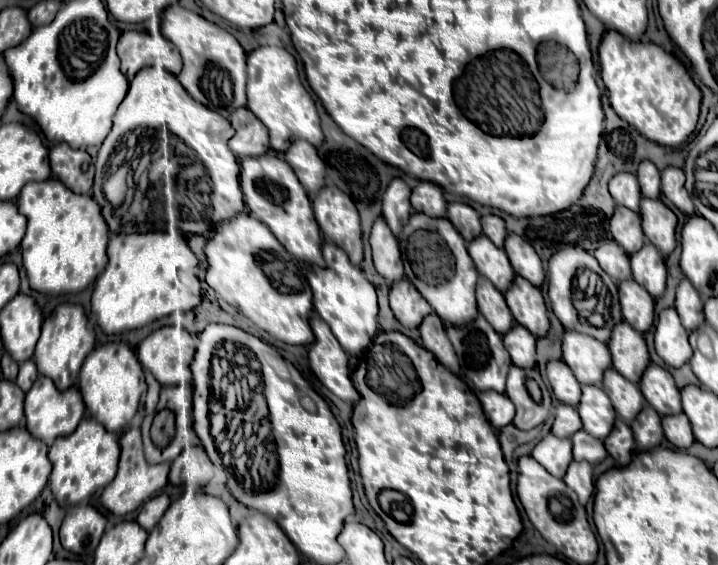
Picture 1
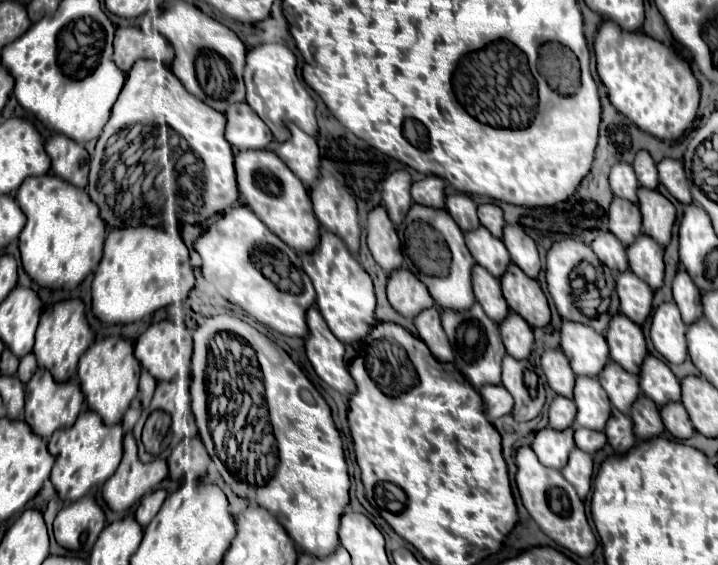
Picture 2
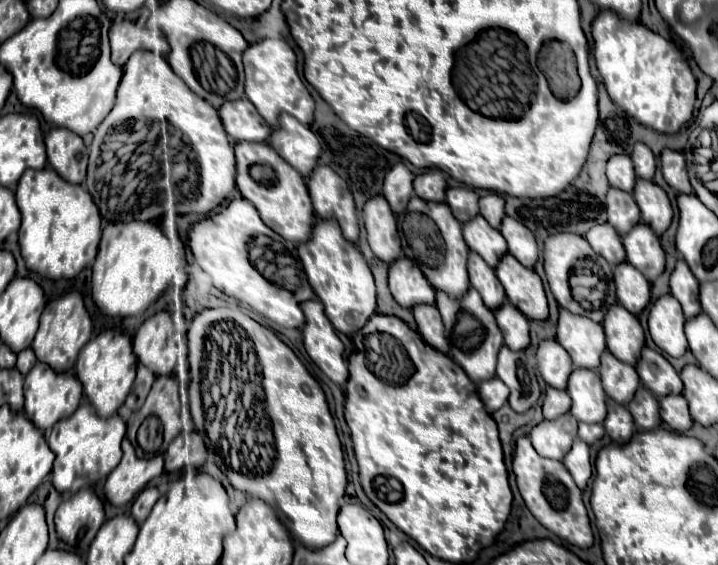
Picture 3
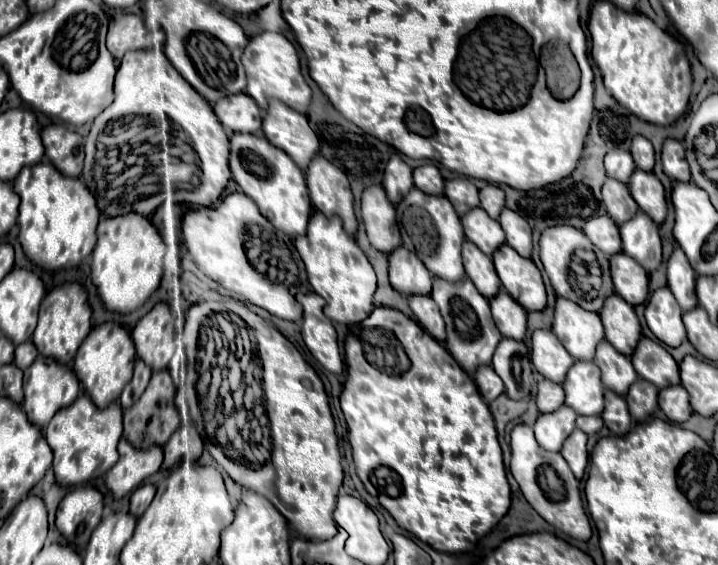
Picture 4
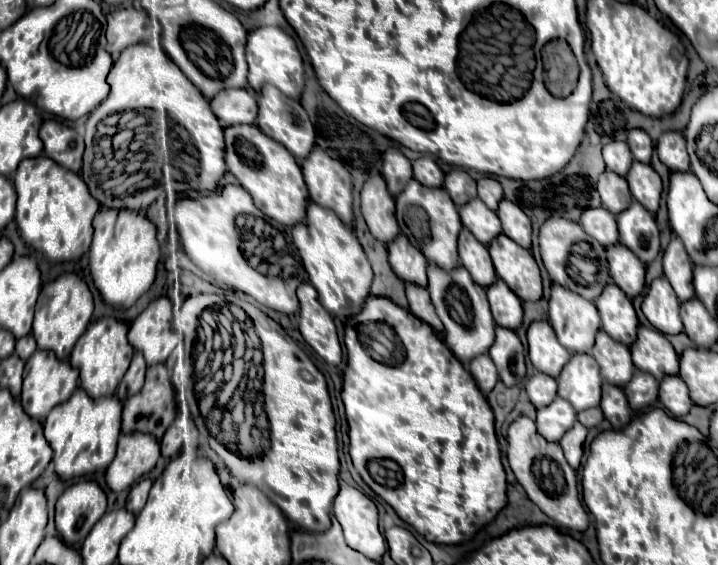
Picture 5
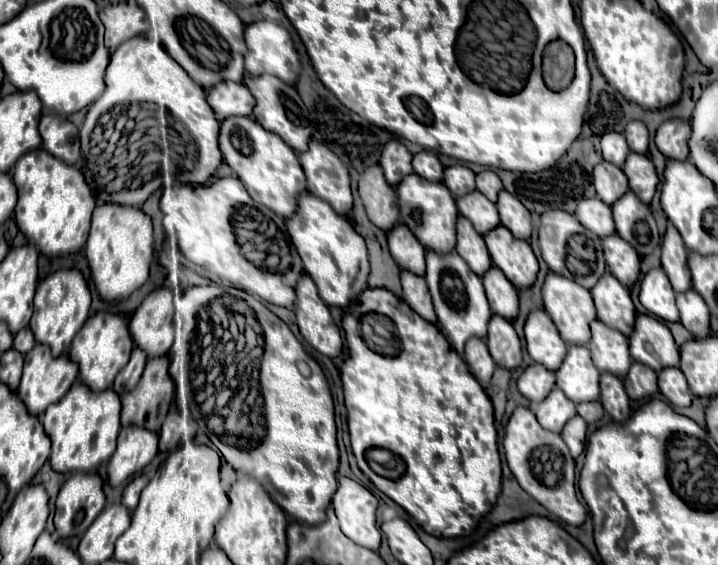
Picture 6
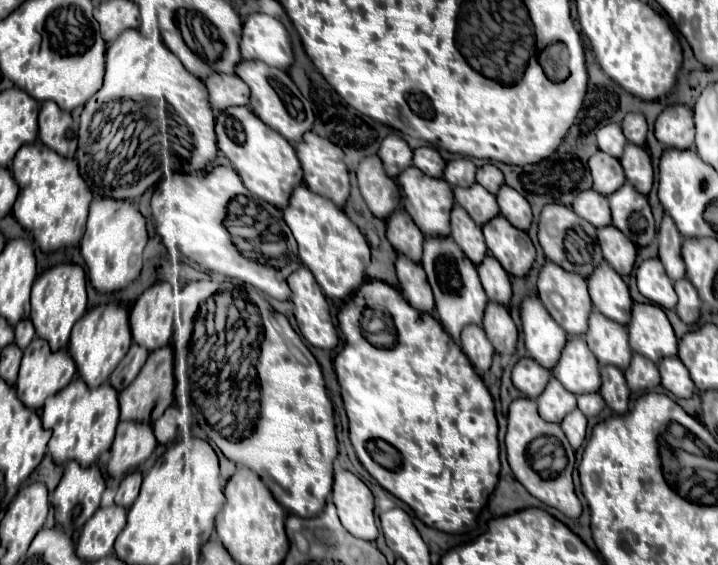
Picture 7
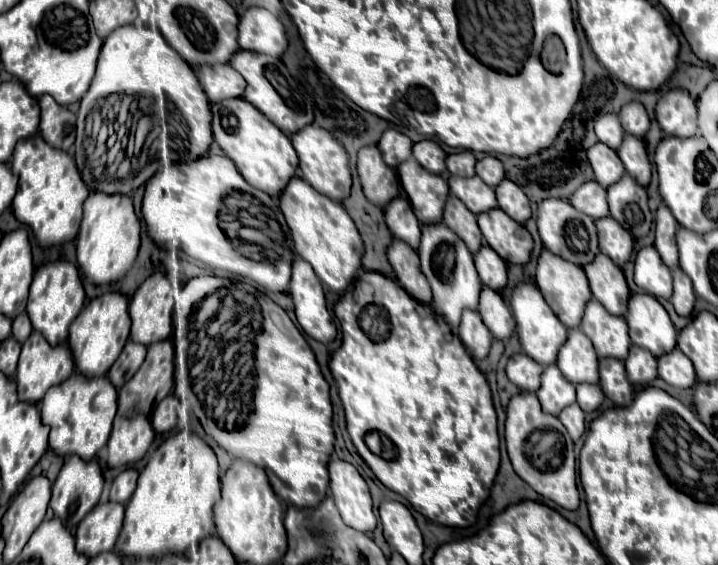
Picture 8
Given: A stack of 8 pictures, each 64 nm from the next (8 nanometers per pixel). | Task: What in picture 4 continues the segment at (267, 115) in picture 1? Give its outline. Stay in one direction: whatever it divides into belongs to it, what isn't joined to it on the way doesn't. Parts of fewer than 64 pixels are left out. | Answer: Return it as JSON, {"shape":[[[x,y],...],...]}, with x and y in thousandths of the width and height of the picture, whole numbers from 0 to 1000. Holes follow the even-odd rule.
{"shape":[[[362,57],[359,64],[348,67],[348,74],[337,96],[337,113],[340,113],[343,135],[345,135],[343,163],[357,177],[357,184],[362,191],[370,191],[373,173],[382,170],[382,173],[393,177],[396,184],[401,184],[404,191],[426,202],[429,181],[432,181],[432,156],[421,135],[415,92],[398,64],[393,64],[387,57]]]}

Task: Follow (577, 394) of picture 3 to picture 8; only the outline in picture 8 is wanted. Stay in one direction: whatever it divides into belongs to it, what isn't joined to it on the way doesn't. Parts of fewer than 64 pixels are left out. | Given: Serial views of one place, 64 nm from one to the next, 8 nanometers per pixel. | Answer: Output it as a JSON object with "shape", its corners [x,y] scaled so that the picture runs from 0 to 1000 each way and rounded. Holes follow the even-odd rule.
{"shape":[[[794,581],[791,602],[780,616],[774,644],[797,680],[833,676],[833,627],[808,581]]]}

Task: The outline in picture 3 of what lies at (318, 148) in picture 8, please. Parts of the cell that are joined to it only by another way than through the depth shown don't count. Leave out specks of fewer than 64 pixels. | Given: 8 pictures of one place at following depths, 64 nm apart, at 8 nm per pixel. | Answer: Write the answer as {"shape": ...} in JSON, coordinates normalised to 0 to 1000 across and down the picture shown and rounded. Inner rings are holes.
{"shape":[[[443,290],[429,312],[429,340],[446,386],[468,386],[482,425],[499,425],[499,386],[485,326],[460,294]]]}

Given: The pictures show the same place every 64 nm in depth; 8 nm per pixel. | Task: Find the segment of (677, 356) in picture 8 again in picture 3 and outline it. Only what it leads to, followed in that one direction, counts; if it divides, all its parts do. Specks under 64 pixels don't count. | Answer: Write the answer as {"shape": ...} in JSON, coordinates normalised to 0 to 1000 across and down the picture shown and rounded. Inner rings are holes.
{"shape":[[[928,697],[916,708],[919,715],[919,736],[922,743],[944,765],[953,765],[964,754],[964,736],[958,726],[958,708],[953,697]]]}

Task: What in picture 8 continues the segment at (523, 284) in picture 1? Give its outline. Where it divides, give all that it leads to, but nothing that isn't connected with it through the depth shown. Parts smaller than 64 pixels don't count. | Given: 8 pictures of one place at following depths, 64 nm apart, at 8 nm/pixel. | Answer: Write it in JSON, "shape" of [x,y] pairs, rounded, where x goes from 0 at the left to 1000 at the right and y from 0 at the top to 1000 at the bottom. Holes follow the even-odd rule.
{"shape":[[[699,368],[666,379],[666,400],[680,435],[685,435],[705,464],[733,467],[741,446],[741,421],[730,396],[713,389]]]}

